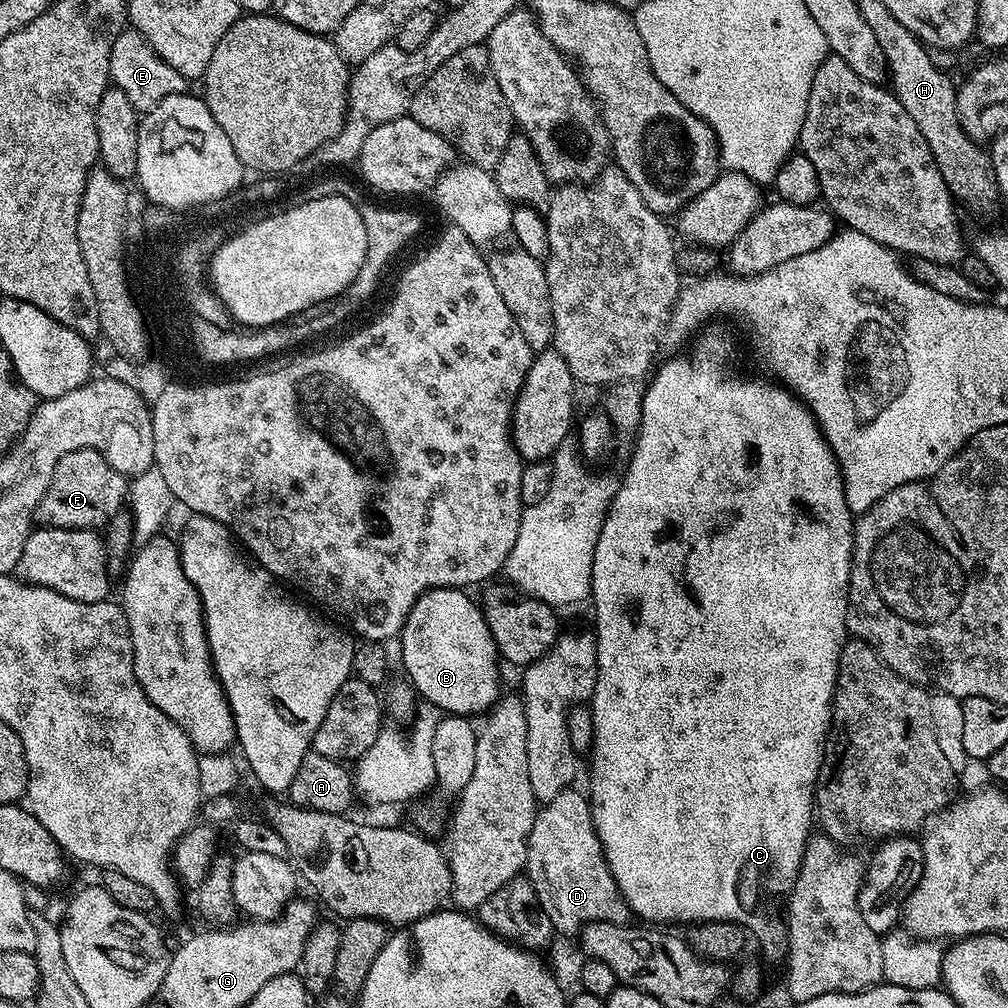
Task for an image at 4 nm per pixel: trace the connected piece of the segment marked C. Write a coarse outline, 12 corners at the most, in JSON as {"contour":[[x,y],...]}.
{"contour":[[718,329],[594,546],[633,917],[788,958],[854,514]]}

